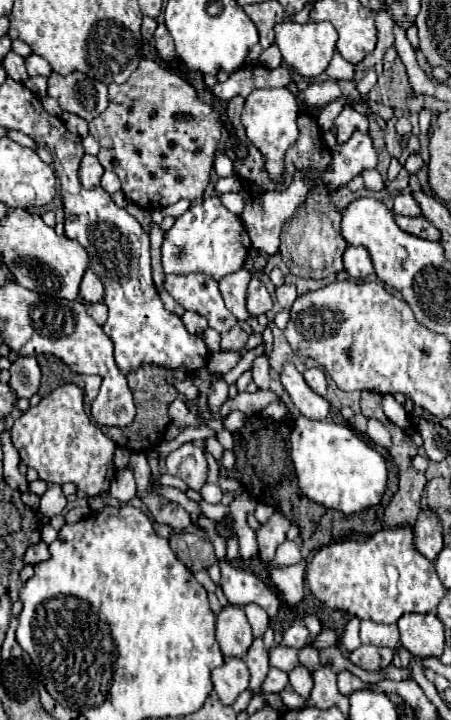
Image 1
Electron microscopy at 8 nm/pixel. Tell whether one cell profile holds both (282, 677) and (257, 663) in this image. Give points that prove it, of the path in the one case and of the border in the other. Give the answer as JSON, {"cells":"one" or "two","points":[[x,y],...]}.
{"cells":"two","points":[[263,694],[263,692],[261,691],[261,685],[262,682],[264,682],[264,678],[266,678],[266,676],[268,675],[269,669],[271,667]]}

